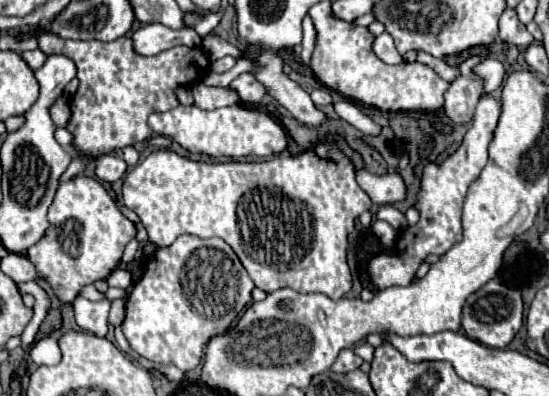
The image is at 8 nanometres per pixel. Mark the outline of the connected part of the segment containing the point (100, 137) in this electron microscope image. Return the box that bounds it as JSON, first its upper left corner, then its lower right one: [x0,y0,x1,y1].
[39,34,209,162]

